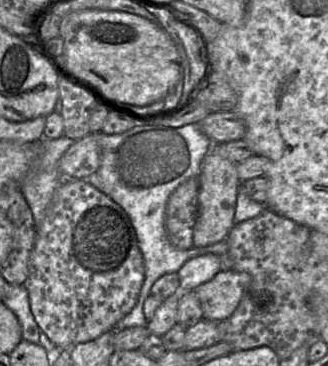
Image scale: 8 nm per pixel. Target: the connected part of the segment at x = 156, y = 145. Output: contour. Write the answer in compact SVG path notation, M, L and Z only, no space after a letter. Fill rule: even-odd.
M197 123L182 127L137 125L121 133L96 134L101 162L98 170L86 180L119 204L127 213L137 236L144 260L145 277L134 308L116 325L116 329L145 326L144 302L152 285L162 275L178 272L184 263L201 254L200 248L181 250L174 247L165 228L165 209L169 196L183 182L198 177L202 162L212 148L211 140Z

